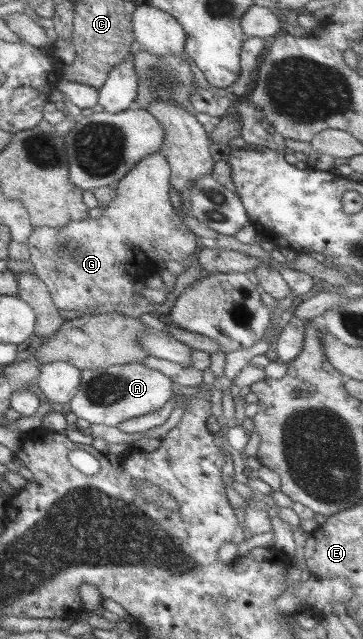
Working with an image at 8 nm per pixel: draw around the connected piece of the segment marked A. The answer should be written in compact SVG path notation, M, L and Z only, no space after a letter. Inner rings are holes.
M137 363L83 370L79 390L69 403L70 412L78 418L89 421L92 428L101 425L117 427L129 419L159 411L174 395L172 383L173 381L162 372Z

